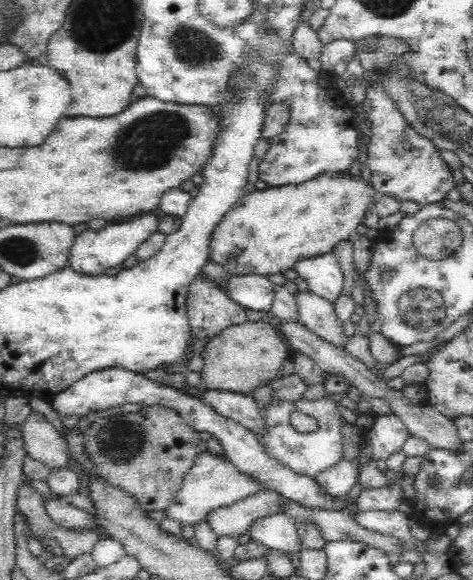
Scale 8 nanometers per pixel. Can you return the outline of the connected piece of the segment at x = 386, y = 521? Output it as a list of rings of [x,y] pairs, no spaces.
[[[368,510],[367,512],[359,512],[355,518],[360,526],[370,532],[394,535],[409,544],[415,542],[408,532],[409,517],[398,510],[389,512]]]

